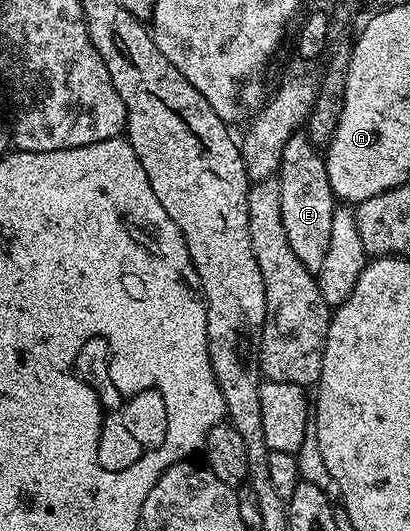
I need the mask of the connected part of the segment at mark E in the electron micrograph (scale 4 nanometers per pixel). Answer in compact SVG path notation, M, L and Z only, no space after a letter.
M305 134L288 138L278 163L276 179L280 182L280 218L284 218L284 234L296 258L312 273L318 273L328 254L329 236L332 234L332 214L336 197L332 182L328 182L325 155Z

